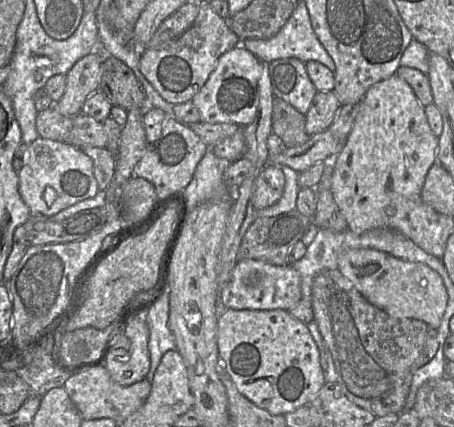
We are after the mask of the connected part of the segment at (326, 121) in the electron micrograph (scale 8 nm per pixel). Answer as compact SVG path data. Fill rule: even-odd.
M333 91L316 92L305 115L305 131L308 136L327 130L334 122L340 106Z

